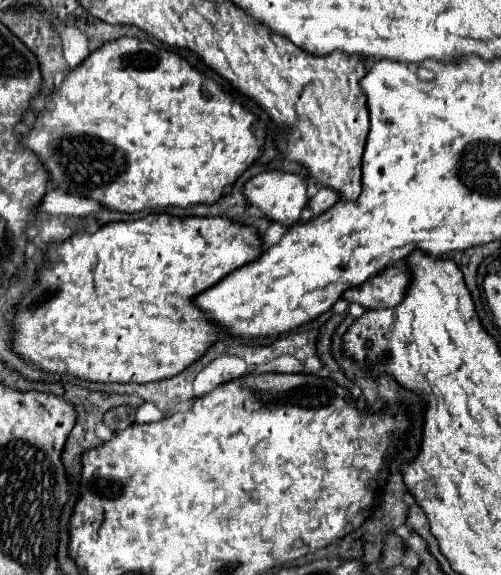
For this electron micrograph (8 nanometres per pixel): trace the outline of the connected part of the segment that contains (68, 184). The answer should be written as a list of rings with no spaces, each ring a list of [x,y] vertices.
[[[117,38],[117,40],[111,40],[103,46],[99,46],[97,50],[93,50],[85,62],[81,62],[77,68],[69,70],[67,80],[63,80],[63,84],[59,84],[59,88],[55,88],[55,92],[51,94],[51,102],[53,102],[53,110],[43,108],[43,112],[39,112],[35,116],[31,130],[21,136],[21,144],[39,156],[41,164],[49,172],[49,182],[53,188],[61,188],[75,196],[91,198],[91,200],[99,202],[103,208],[117,210],[117,212],[139,212],[143,208],[155,208],[155,206],[187,208],[187,206],[201,204],[201,202],[213,204],[221,198],[223,188],[227,184],[233,184],[235,178],[261,156],[261,148],[263,148],[263,140],[265,140],[265,128],[259,126],[259,120],[255,118],[255,114],[245,110],[235,96],[227,94],[215,80],[203,76],[187,60],[179,58],[165,46],[159,48],[151,42],[141,42],[139,38]]]

